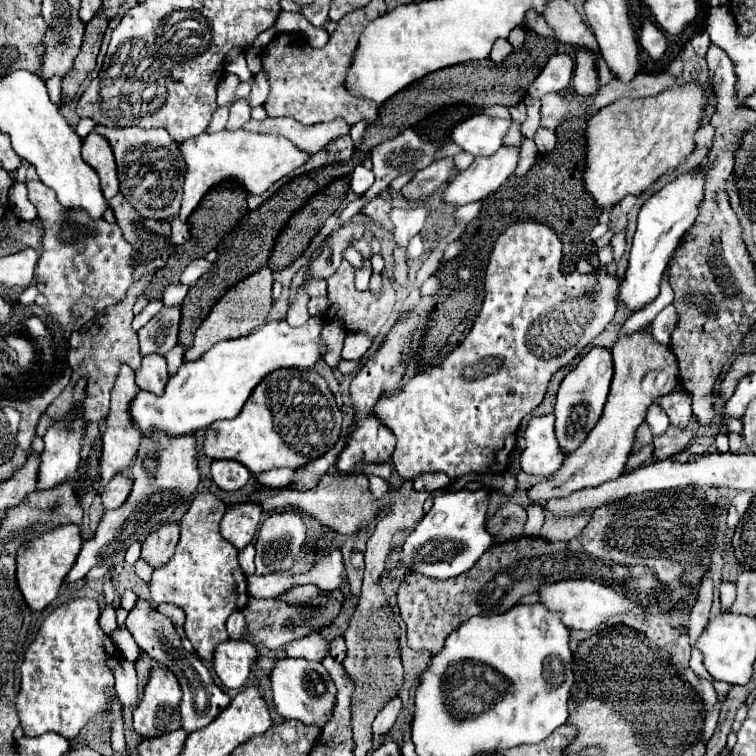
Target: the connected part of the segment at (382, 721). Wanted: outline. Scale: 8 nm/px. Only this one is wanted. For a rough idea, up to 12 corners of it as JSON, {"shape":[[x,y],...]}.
{"shape":[[401,698],[393,700],[373,720],[373,734],[385,736],[395,724]]}

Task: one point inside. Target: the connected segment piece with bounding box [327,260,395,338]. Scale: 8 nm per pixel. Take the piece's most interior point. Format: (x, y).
(358, 311)

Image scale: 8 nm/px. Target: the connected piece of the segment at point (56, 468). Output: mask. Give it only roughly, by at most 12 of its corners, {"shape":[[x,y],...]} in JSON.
{"shape":[[83,422],[45,434],[39,490],[73,476],[81,460]]}

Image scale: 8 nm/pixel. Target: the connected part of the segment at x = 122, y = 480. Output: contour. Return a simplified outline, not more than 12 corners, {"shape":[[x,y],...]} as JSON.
{"shape":[[117,474],[105,486],[105,510],[115,510],[129,498],[133,480]]}

